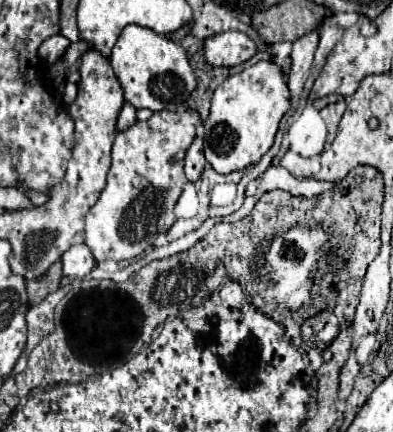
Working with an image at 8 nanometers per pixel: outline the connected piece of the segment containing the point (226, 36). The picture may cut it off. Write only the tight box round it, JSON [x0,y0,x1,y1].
[204,31,256,67]

